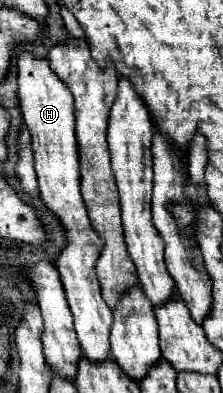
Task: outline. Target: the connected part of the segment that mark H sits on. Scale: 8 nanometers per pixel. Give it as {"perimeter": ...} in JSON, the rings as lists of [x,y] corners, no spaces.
{"perimeter":[[[24,53],[18,59],[18,97],[24,115],[24,123],[32,135],[34,169],[40,185],[40,197],[44,205],[58,215],[68,245],[58,257],[58,273],[66,291],[70,311],[74,315],[74,327],[82,347],[82,355],[88,361],[106,361],[110,357],[110,325],[112,311],[106,307],[100,283],[96,277],[96,261],[102,251],[102,237],[90,225],[86,205],[80,193],[80,155],[74,133],[74,101],[68,87],[50,71],[48,61],[34,59]]]}

